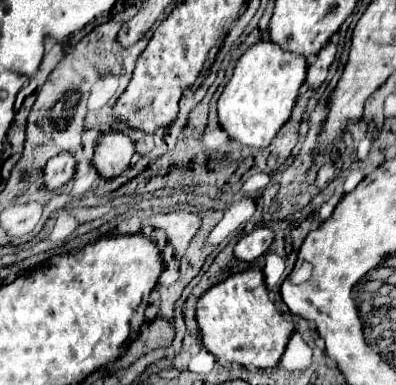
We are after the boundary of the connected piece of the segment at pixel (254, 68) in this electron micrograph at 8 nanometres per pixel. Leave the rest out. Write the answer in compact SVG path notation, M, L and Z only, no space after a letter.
M270 40L256 42L236 62L234 74L218 98L218 122L230 140L250 148L270 146L276 132L290 118L300 86L306 78L306 58L284 52Z

